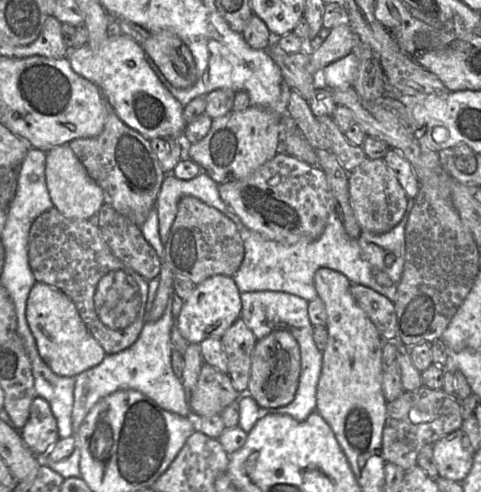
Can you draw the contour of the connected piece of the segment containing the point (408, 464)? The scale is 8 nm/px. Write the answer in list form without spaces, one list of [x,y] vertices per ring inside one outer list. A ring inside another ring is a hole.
[[[421,386],[411,392],[403,392],[397,399],[386,402],[386,419],[382,433],[382,456],[385,463],[393,463],[408,471],[417,465],[417,456],[425,445],[433,445],[440,438],[456,431],[462,425],[462,403],[451,398],[443,390]]]

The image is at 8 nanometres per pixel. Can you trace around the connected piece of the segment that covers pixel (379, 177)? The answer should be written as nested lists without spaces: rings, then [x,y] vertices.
[[[366,158],[350,172],[349,192],[357,222],[364,232],[383,234],[390,231],[401,221],[407,208],[408,197],[382,158]]]

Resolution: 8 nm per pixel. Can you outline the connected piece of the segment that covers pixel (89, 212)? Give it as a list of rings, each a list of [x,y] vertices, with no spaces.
[[[69,144],[53,147],[46,153],[46,184],[54,207],[63,216],[73,220],[88,220],[98,214],[104,204],[103,191],[88,175]]]

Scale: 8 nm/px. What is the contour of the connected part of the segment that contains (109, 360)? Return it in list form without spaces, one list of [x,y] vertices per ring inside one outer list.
[[[171,296],[162,317],[155,322],[145,322],[142,331],[137,340],[130,347],[115,354],[106,354],[103,361],[80,373],[75,377],[74,387],[74,402],[72,410],[72,429],[76,439],[76,433],[84,420],[85,416],[92,407],[105,396],[118,391],[131,389],[143,393],[154,400],[159,407],[169,412],[179,414],[181,416],[191,416],[191,410],[188,403],[187,394],[181,379],[179,379],[171,364],[171,354],[173,351],[171,343],[171,330],[175,324],[175,319],[172,315]]]

